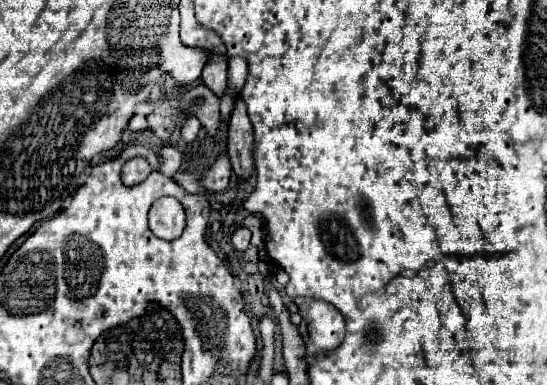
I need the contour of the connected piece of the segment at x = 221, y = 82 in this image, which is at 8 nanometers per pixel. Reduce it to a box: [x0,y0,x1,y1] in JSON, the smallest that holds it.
[202,55,228,97]

